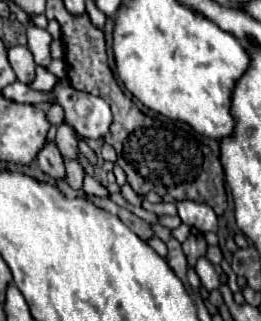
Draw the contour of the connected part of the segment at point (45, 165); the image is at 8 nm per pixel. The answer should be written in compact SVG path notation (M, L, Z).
M53 140L45 142L45 146L41 148L41 152L37 154L37 162L39 168L49 174L51 178L63 178L65 176L65 166L63 166L63 158L59 154L59 148Z

